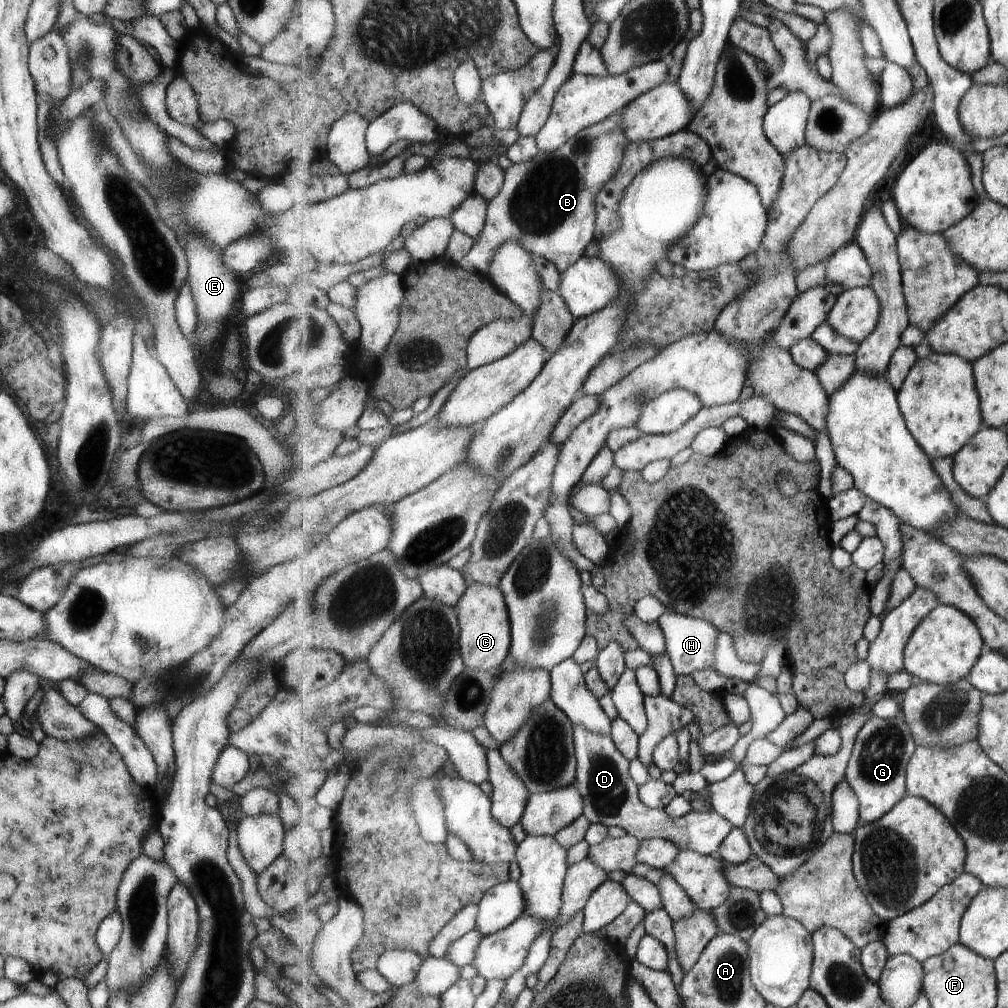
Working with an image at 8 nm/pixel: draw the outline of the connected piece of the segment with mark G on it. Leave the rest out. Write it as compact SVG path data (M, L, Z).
M872 716L859 731L845 778L857 793L860 817L865 823L881 820L908 795L907 767L916 748L916 740L905 716L890 719Z

